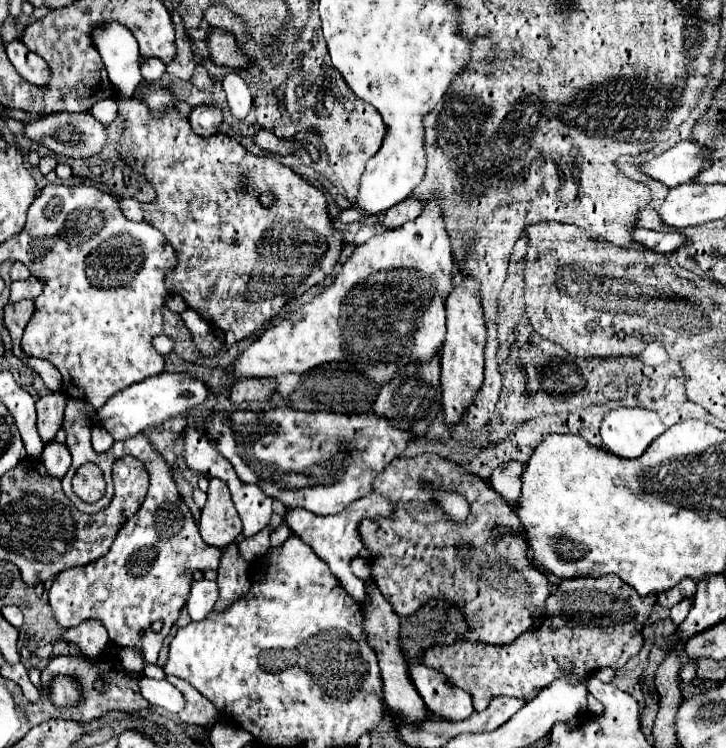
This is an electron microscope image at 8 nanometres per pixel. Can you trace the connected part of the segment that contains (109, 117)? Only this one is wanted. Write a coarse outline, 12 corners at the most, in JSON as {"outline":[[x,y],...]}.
{"outline":[[97,102],[89,112],[109,126],[117,116],[117,102]]}

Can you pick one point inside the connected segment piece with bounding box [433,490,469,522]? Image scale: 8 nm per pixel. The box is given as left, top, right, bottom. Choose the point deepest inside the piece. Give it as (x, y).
(455, 505)

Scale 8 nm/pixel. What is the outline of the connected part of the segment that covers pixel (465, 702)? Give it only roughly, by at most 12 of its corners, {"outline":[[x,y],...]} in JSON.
{"outline":[[409,664],[433,714],[453,722],[471,716],[471,696],[447,686],[441,672]]}

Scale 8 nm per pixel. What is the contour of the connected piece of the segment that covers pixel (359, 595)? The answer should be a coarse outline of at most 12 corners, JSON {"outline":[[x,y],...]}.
{"outline":[[369,492],[337,516],[303,508],[287,526],[325,560],[359,604],[367,592],[351,572],[363,548],[359,522],[389,516],[393,504]]}

